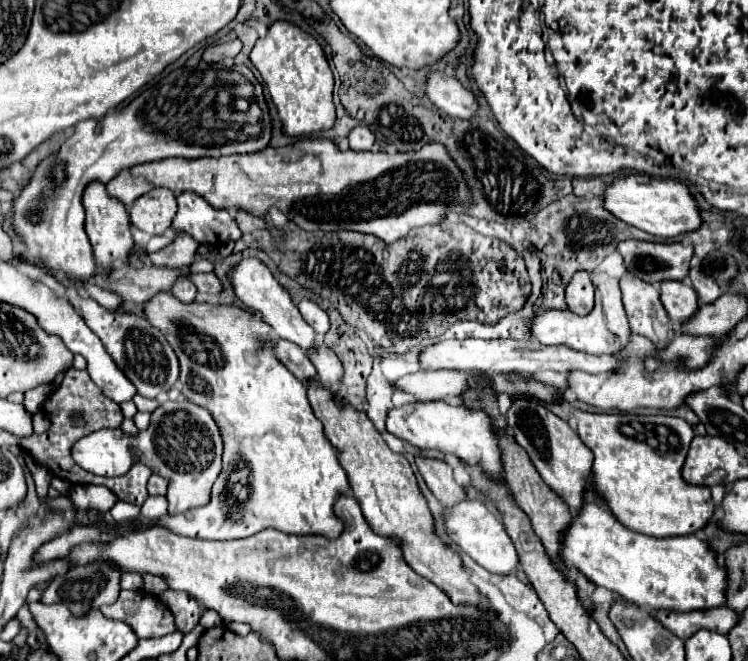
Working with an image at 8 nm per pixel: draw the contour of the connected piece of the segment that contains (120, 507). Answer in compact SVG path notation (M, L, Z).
M118 500L116 506L110 510L110 516L118 522L126 522L126 520L136 520L140 518L140 506L134 506L130 502L122 502Z

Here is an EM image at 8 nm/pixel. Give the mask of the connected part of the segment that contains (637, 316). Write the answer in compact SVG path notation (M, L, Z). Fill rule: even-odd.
M624 276L620 280L620 290L622 290L622 302L626 308L632 334L646 336L654 344L665 342L671 336L671 325L668 314L660 302L660 292L652 284L646 284L644 280L638 280L636 276Z

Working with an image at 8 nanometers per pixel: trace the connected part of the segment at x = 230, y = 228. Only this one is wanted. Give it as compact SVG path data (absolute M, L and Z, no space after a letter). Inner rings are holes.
M194 192L178 194L178 214L172 222L174 232L186 232L194 236L200 244L218 248L228 240L238 240L242 232L238 230L234 218L226 210L214 210Z

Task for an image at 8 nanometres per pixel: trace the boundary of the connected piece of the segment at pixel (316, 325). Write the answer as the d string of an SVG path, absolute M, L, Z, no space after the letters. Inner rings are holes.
M302 300L302 302L298 304L298 310L300 310L302 318L314 328L314 332L316 332L320 338L330 330L328 314L326 314L318 304L314 304L314 302L310 302L310 300Z

